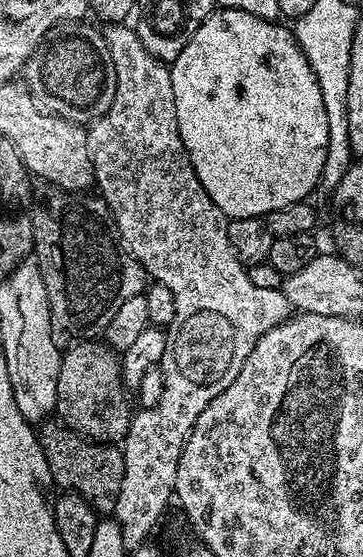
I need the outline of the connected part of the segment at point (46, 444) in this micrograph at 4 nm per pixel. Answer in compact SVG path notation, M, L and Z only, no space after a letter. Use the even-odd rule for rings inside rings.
M57 421L46 422L40 428L39 438L54 484L62 483L62 488L81 495L98 513L116 512L125 472L125 457L120 446L87 439Z

